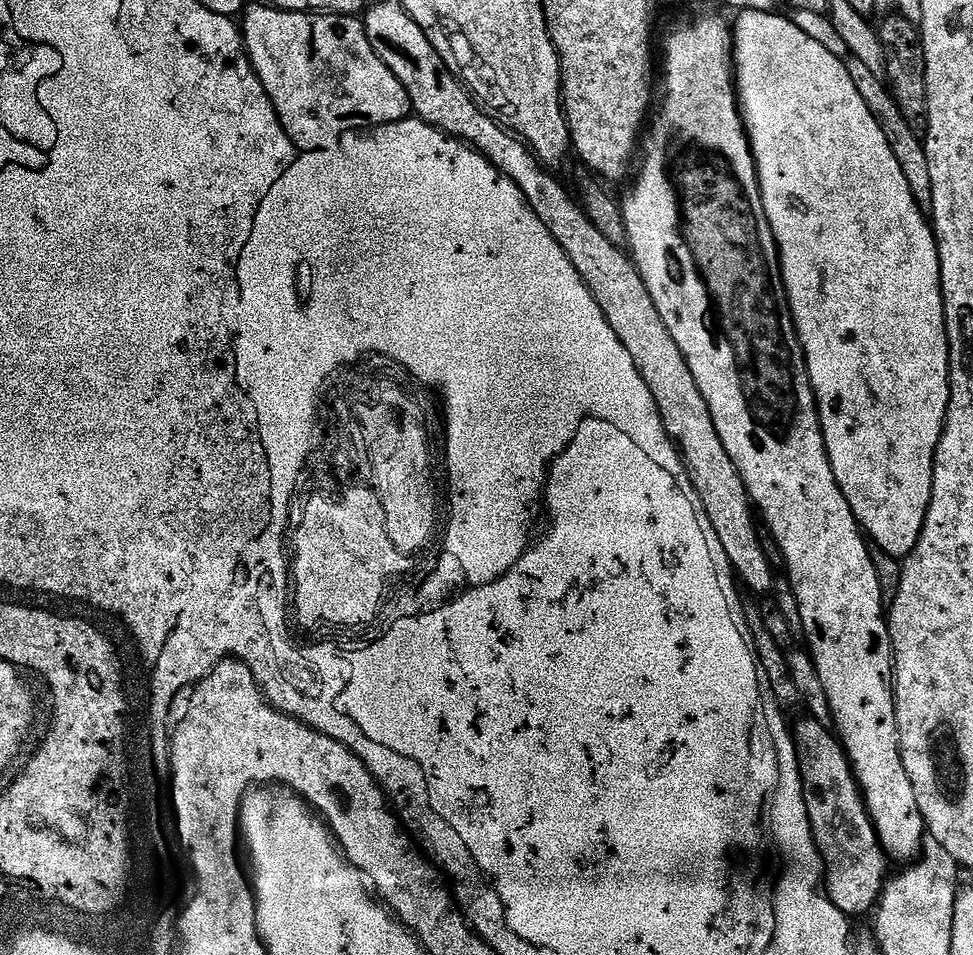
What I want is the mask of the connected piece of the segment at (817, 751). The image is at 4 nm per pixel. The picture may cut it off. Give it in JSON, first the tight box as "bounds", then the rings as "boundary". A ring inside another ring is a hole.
{"bounds":[794,715,889,918],"boundary":[[[805,715],[805,720],[794,724],[794,739],[796,742],[796,757],[800,763],[800,777],[804,787],[806,798],[806,810],[810,818],[812,833],[816,839],[816,845],[824,859],[824,882],[826,895],[842,914],[849,918],[864,916],[873,911],[880,903],[880,894],[884,891],[886,881],[889,879],[889,857],[880,845],[880,839],[876,833],[876,826],[872,816],[868,812],[868,806],[864,803],[864,794],[860,790],[860,784],[852,773],[852,764],[848,760],[848,753],[844,751],[843,744],[834,735],[833,729],[816,721],[813,716]]]}

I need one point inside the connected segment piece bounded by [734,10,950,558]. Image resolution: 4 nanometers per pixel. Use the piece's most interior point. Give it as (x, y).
(859, 259)

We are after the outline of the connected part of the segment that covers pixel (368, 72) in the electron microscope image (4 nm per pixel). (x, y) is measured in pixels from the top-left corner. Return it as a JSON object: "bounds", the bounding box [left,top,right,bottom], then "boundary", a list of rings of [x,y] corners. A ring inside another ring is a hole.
{"bounds":[242,3,412,152],"boundary":[[[249,3],[242,13],[244,47],[270,102],[274,102],[274,110],[286,134],[300,152],[309,152],[311,148],[316,148],[316,144],[325,142],[308,140],[308,124],[316,124],[316,129],[352,129],[352,124],[369,124],[372,130],[380,130],[399,120],[409,119],[412,112],[410,98],[402,82],[394,78],[390,66],[386,66],[386,62],[378,58],[374,46],[370,46],[363,19],[356,16],[341,19],[335,14],[323,12],[283,12],[281,8],[264,4]]]}

